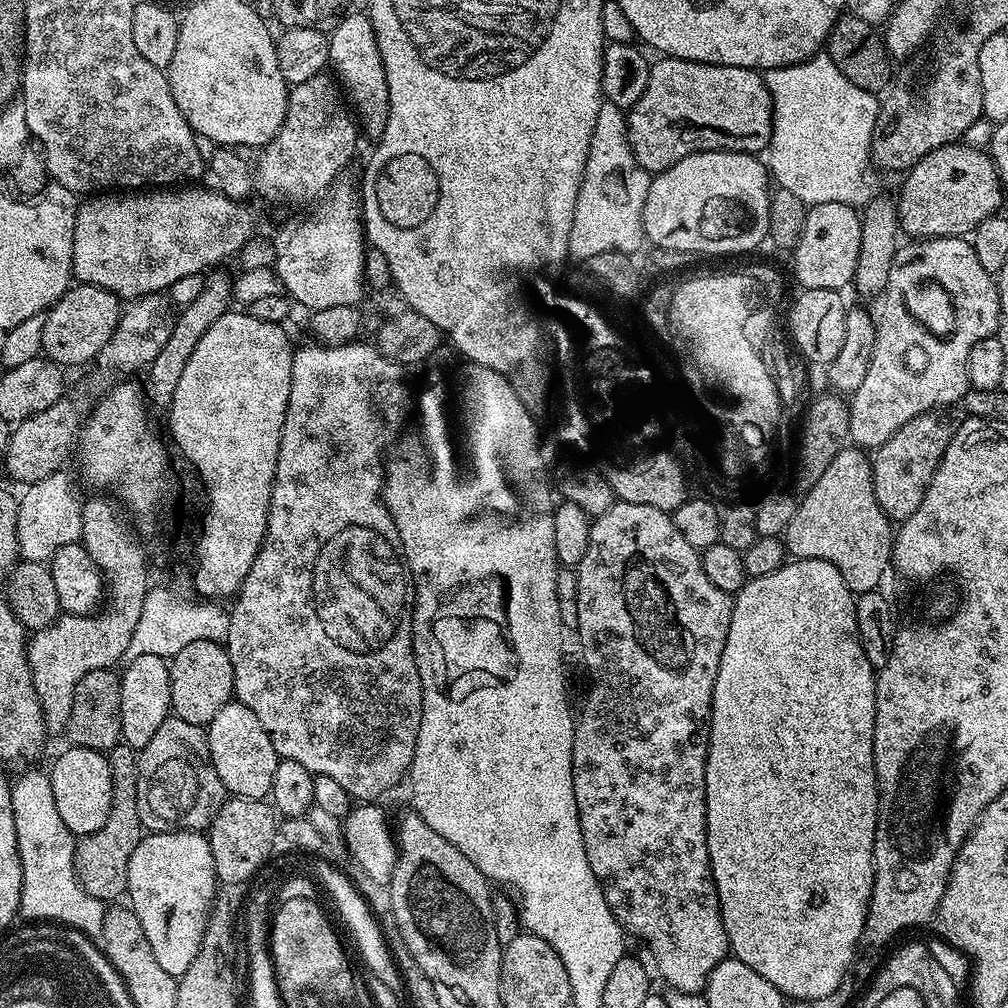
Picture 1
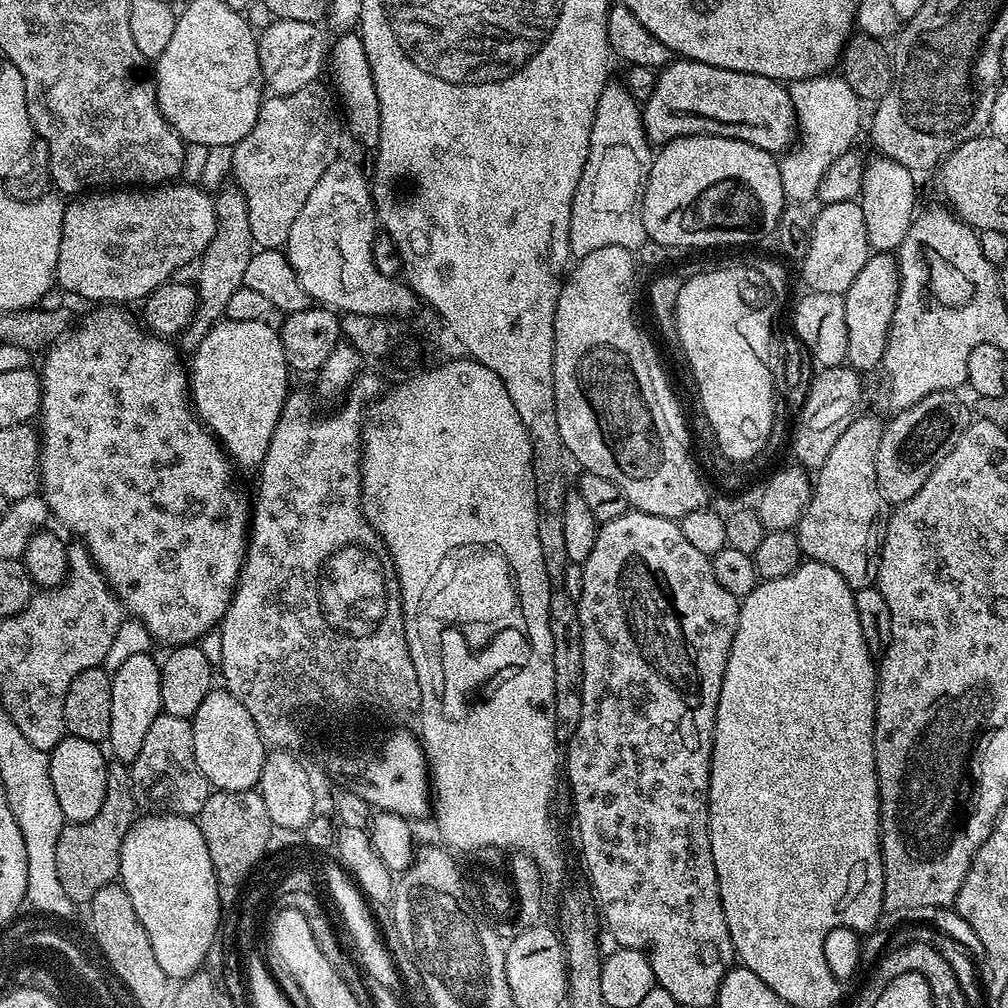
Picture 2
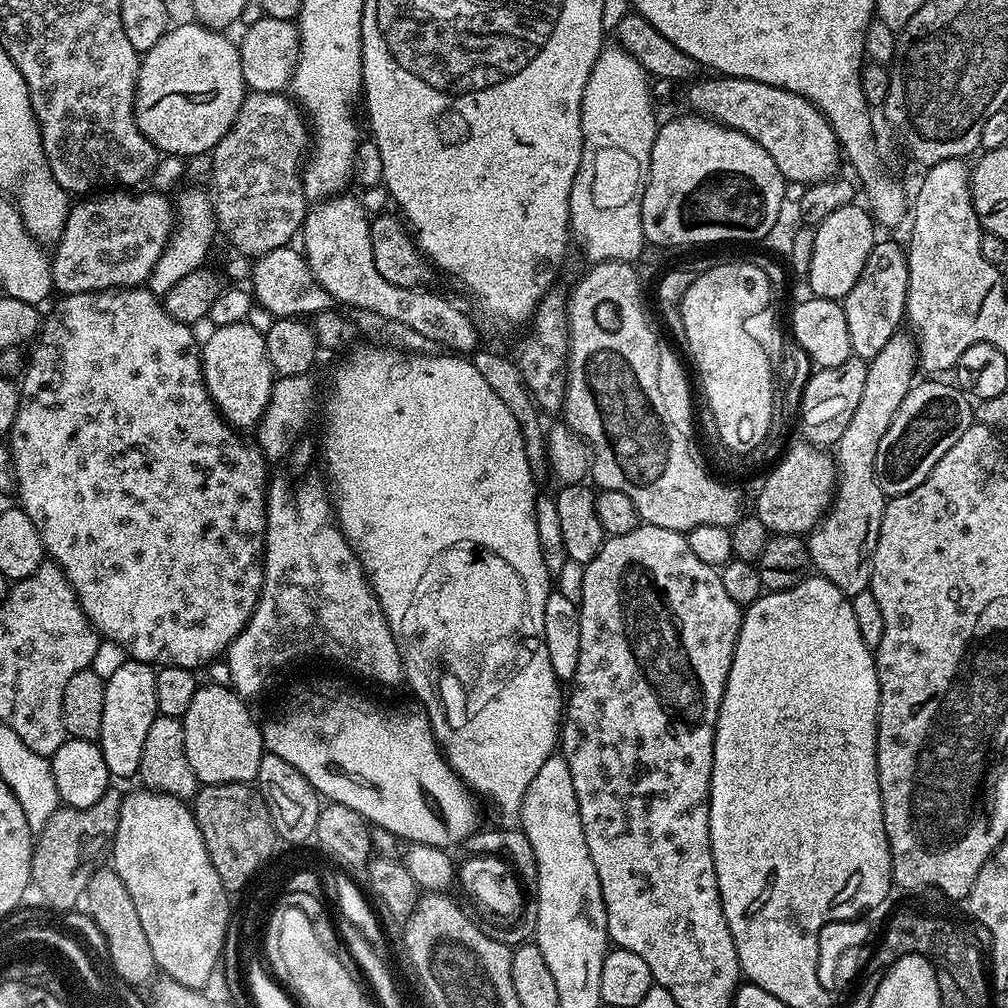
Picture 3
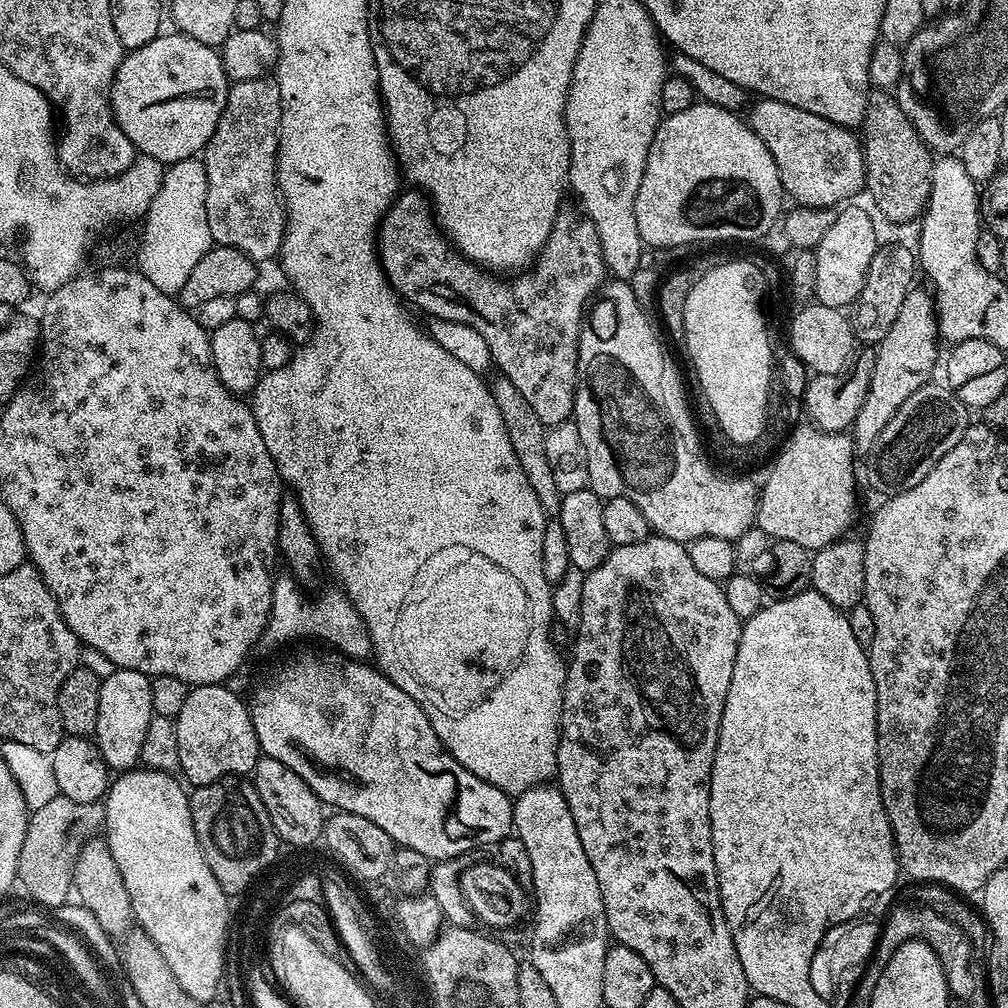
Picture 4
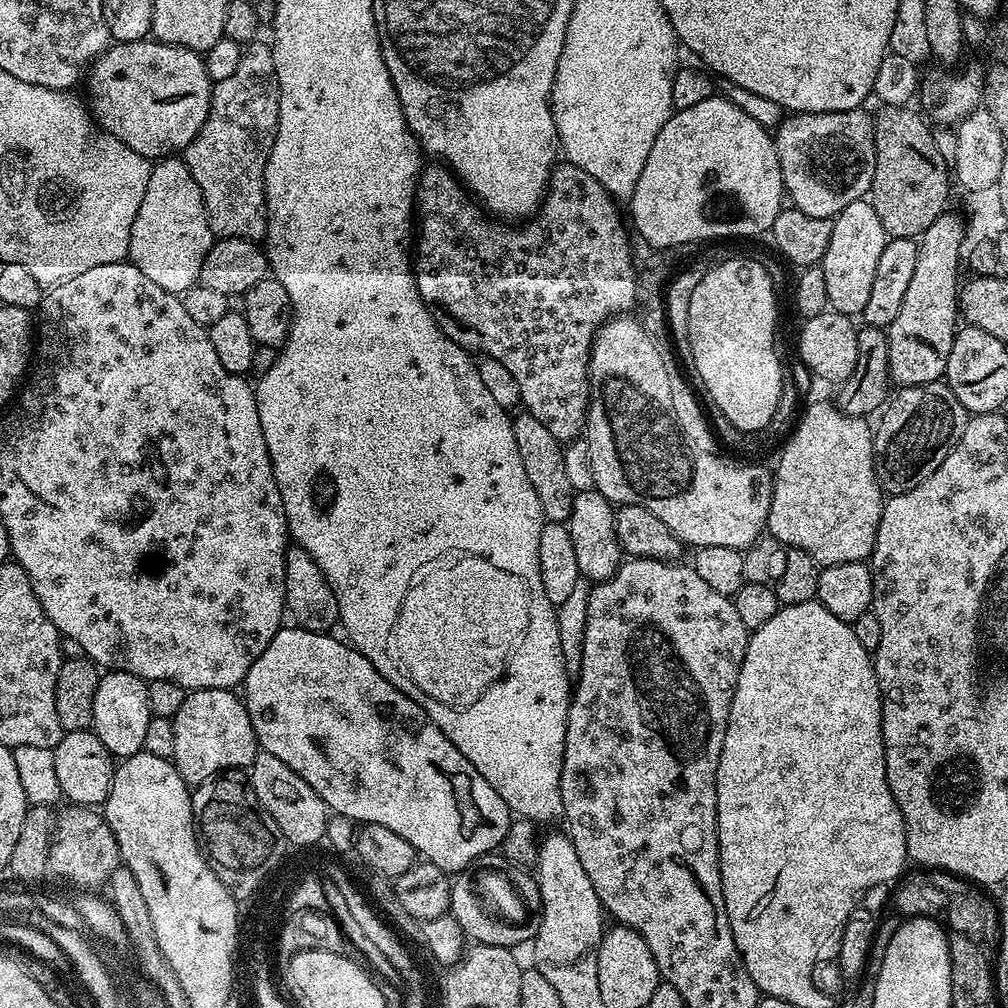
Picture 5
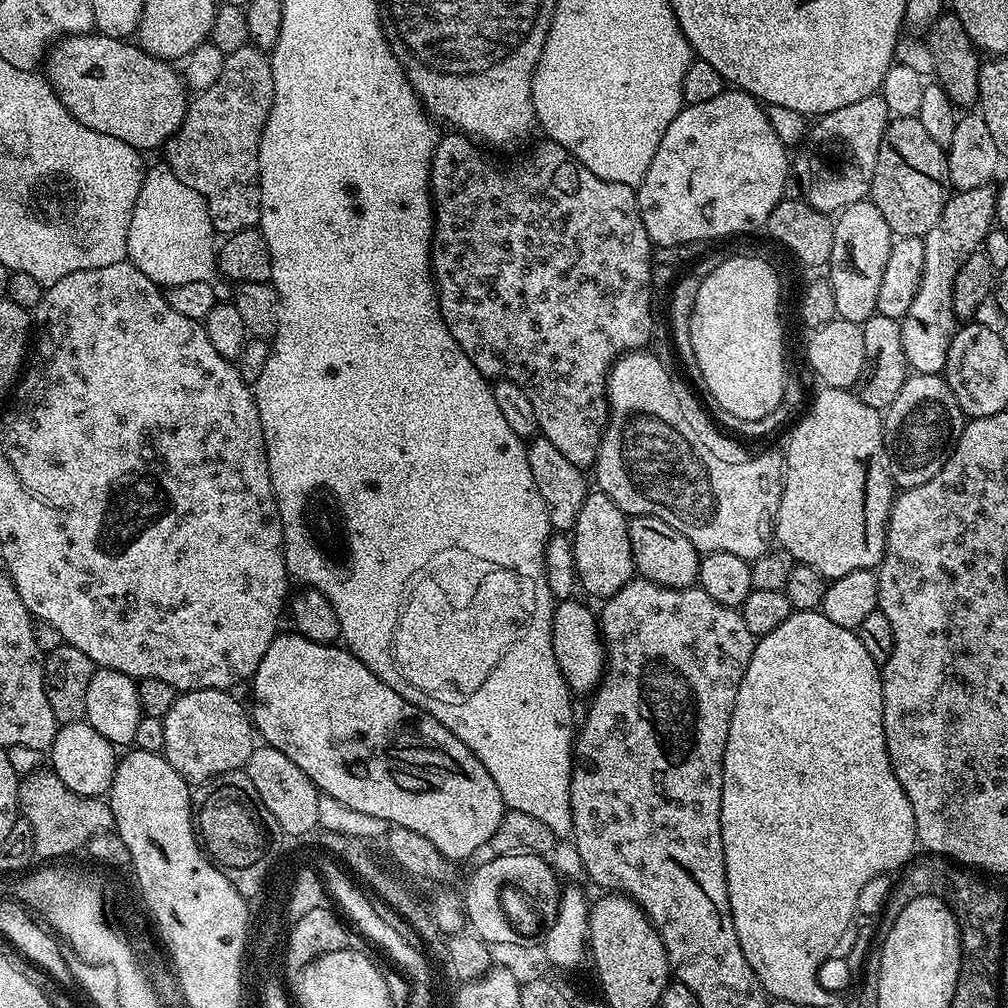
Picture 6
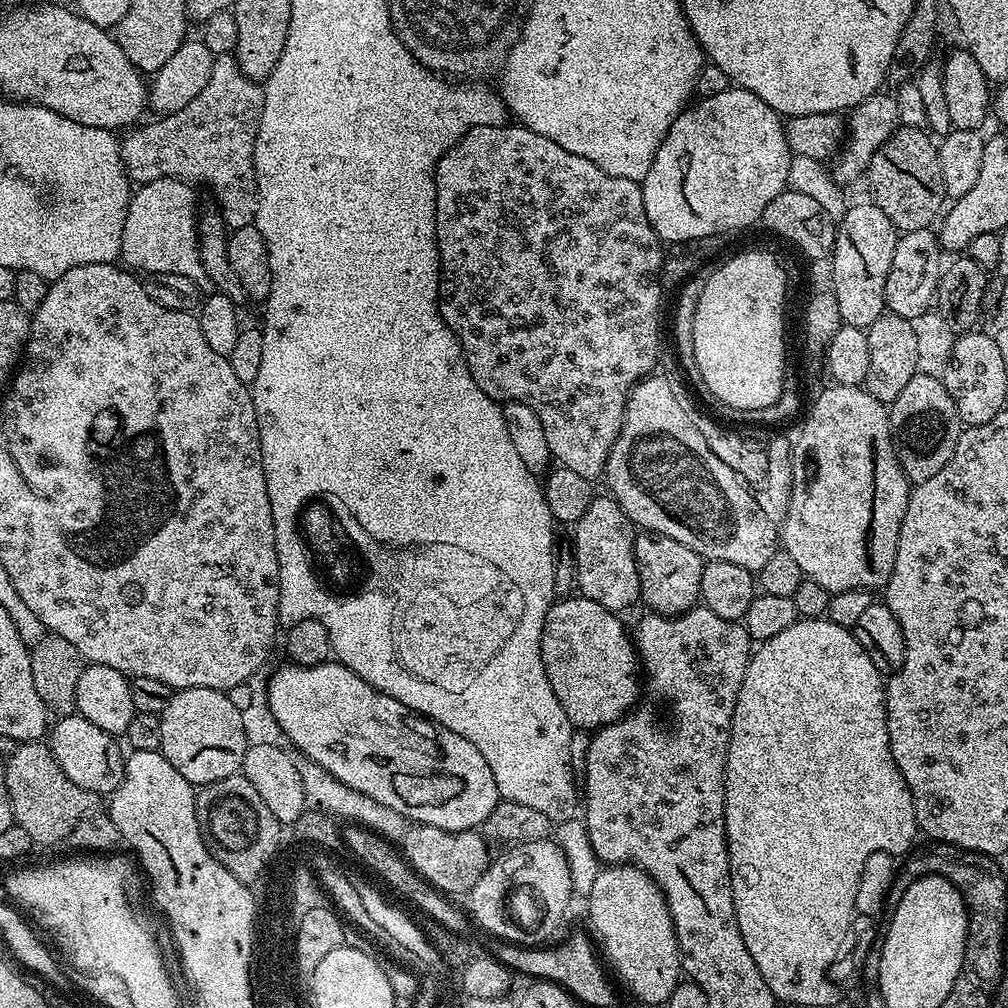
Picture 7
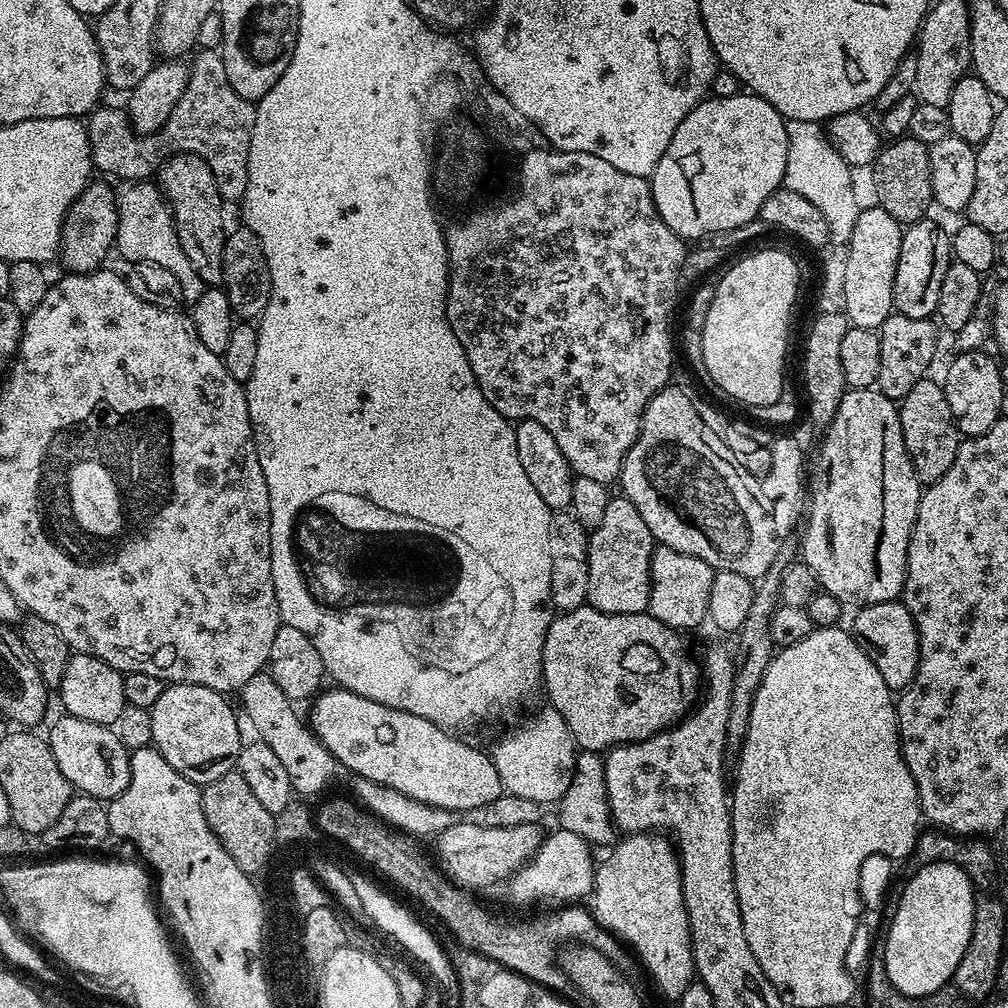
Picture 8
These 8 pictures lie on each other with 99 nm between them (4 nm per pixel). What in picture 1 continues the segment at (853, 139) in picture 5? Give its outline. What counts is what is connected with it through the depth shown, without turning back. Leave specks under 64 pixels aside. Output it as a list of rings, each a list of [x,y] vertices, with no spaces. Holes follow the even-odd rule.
[[[664,56],[660,61],[653,63],[648,70],[646,90],[643,91],[636,105],[627,113],[628,141],[632,147],[634,158],[642,165],[649,174],[655,174],[666,170],[674,162],[686,158],[695,152],[751,152],[760,154],[765,151],[772,137],[772,99],[764,85],[764,77],[755,68],[743,68],[742,66],[722,66],[721,64],[703,64],[702,62],[690,62],[679,60],[673,56]]]

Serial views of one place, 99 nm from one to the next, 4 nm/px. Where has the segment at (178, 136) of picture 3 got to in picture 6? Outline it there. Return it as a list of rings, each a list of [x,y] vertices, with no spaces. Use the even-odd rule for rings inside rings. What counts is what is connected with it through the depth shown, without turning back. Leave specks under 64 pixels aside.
[[[99,34],[65,36],[47,53],[47,68],[48,83],[52,85],[62,106],[70,110],[75,120],[82,122],[82,126],[90,126],[90,130],[98,130],[98,134],[110,134],[110,138],[118,138],[137,150],[159,149],[167,144],[178,130],[188,109],[190,92],[181,73],[177,70],[175,72],[172,69],[175,67],[169,61],[143,52],[136,42]]]

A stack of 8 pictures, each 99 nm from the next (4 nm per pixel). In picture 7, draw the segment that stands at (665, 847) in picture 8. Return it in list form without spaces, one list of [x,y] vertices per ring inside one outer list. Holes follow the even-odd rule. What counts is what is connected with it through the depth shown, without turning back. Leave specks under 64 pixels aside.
[[[634,864],[604,866],[594,880],[594,888],[586,899],[586,905],[588,920],[596,931],[595,943],[615,979],[620,979],[628,987],[629,994],[637,996],[642,1003],[667,1005],[670,994],[674,994],[682,982],[682,969],[672,915],[656,882]]]

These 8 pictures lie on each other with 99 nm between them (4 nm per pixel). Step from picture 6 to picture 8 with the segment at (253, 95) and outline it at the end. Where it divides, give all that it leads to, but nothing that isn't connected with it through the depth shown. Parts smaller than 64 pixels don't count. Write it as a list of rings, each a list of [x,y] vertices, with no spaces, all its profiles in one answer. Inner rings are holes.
[[[200,50],[192,58],[185,92],[159,132],[150,136],[137,135],[123,107],[92,109],[86,127],[93,165],[123,182],[135,182],[155,177],[168,157],[193,152],[207,160],[225,201],[243,201],[248,181],[250,134],[256,121],[255,103],[242,98],[242,94],[230,86],[224,57],[219,51]]]

